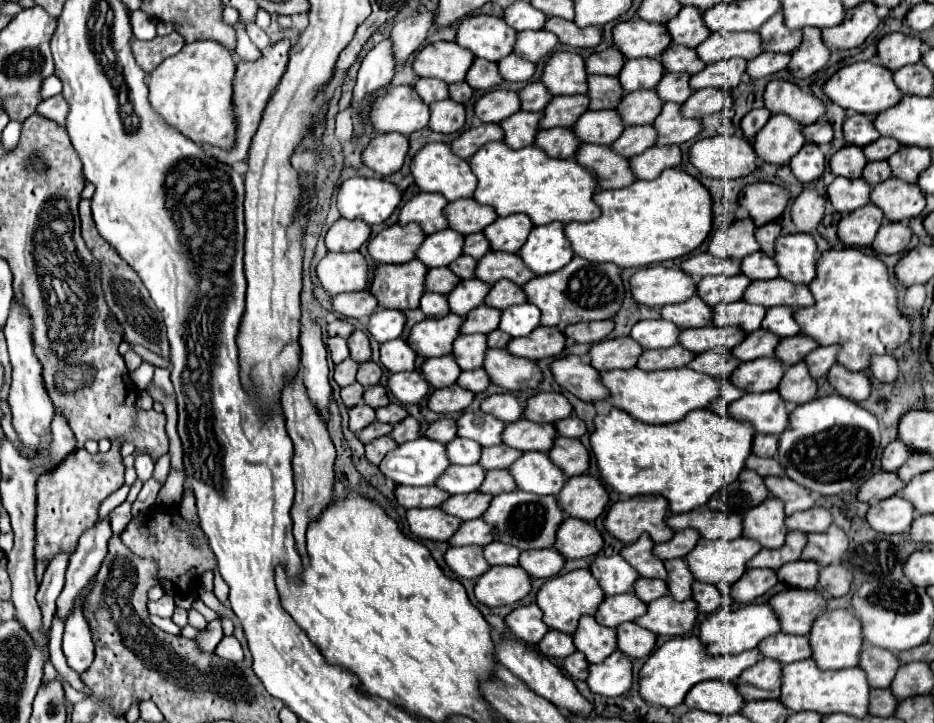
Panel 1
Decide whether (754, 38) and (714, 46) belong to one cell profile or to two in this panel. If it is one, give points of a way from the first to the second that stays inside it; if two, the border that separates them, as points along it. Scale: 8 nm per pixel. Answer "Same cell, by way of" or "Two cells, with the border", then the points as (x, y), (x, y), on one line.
Same cell, by way of (714, 45)

